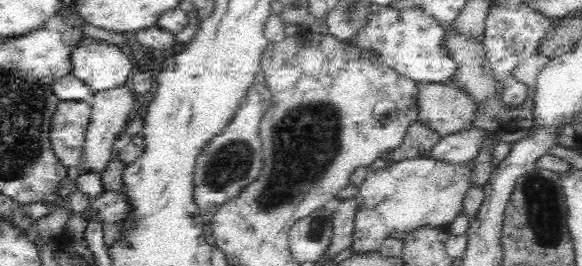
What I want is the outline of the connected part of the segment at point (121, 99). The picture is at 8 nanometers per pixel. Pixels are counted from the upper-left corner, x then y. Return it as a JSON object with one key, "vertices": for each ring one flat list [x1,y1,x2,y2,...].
{"vertices":[[130,86,114,88,111,91,95,92,88,101,90,105,90,118,84,133,84,142,80,150,80,160,72,166,66,166,66,174,60,180,58,188,47,199,38,199,32,202,20,204,22,216,28,220,37,220,53,214,59,208,65,207,70,196,79,193,80,180,87,175,97,175,99,178,106,171,108,164,114,158,112,156,112,143,119,132,125,130,128,114,133,108,133,93]]}

